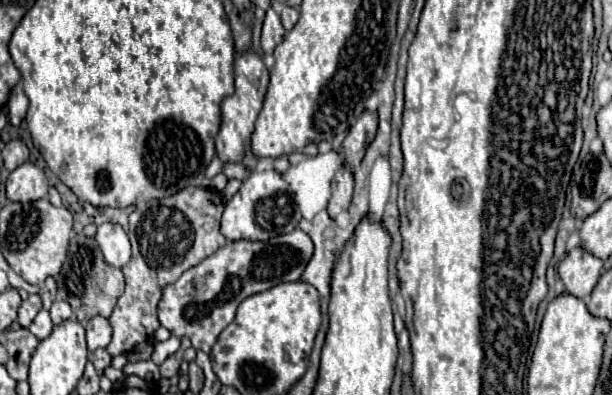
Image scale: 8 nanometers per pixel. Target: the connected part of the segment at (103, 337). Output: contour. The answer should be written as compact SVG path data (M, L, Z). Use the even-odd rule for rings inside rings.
M94 317L86 323L86 343L88 351L96 351L98 347L108 347L112 339L112 327L106 317Z

